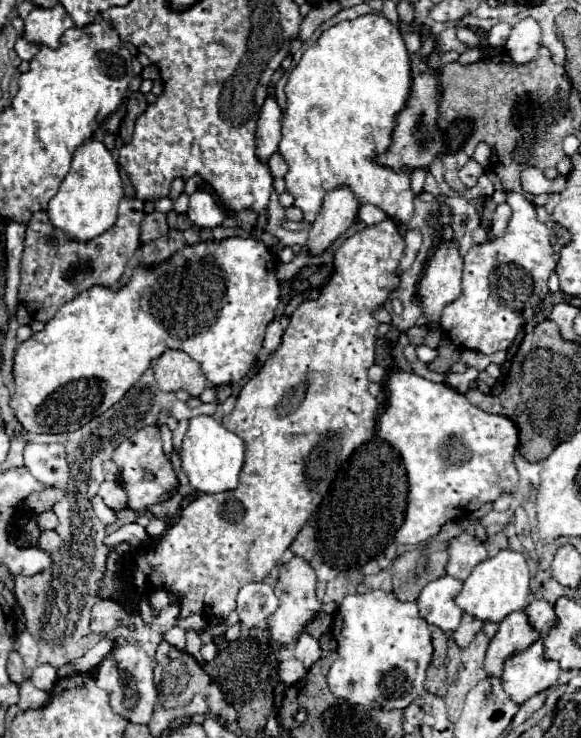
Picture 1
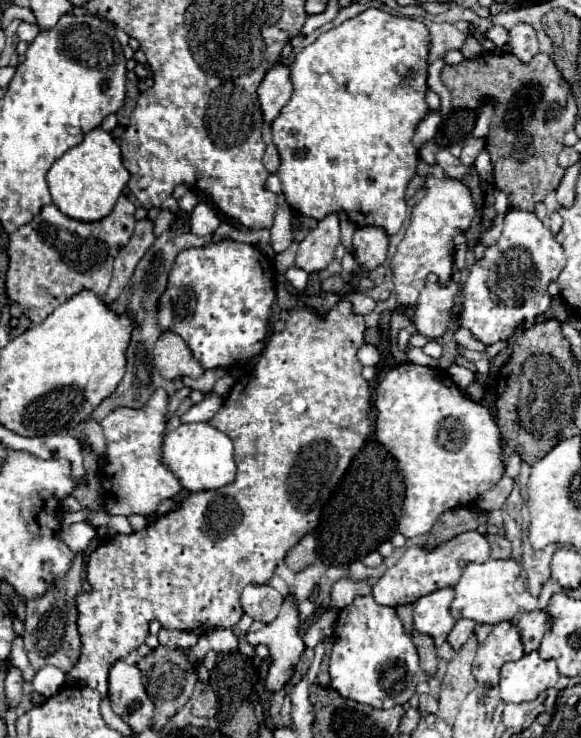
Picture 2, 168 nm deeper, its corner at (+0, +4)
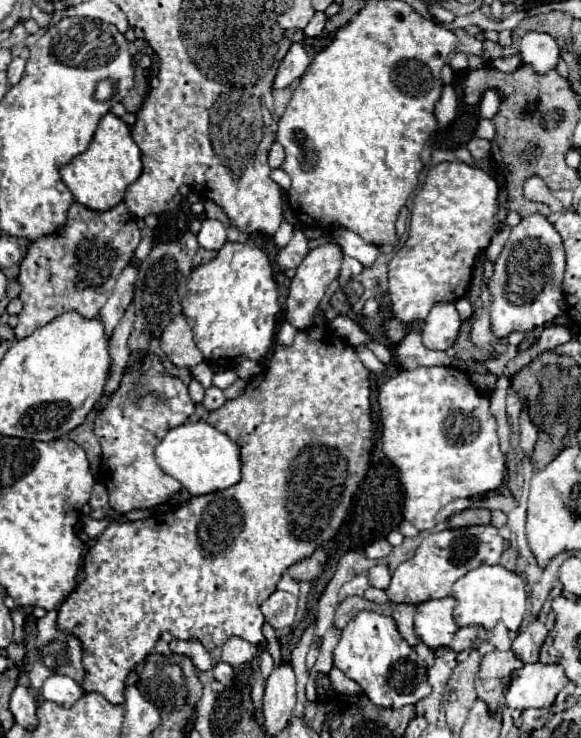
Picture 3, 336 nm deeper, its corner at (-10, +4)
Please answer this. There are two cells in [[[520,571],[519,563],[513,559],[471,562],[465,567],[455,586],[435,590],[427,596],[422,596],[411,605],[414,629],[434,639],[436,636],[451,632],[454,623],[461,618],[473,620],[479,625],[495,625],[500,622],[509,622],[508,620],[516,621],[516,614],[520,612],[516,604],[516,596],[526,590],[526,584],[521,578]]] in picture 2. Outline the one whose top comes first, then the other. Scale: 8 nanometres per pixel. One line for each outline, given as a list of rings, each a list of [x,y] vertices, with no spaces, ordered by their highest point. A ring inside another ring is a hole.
[[[488,559],[487,562],[471,562],[465,567],[460,580],[453,586],[455,596],[450,604],[450,614],[454,620],[461,618],[473,620],[480,624],[498,624],[500,622],[516,621],[520,612],[516,604],[516,596],[526,590],[526,584],[521,578],[521,569],[513,559]]]
[[[449,587],[435,590],[416,600],[411,605],[414,629],[432,639],[451,632],[457,621],[450,614],[450,604],[454,596],[453,587]]]

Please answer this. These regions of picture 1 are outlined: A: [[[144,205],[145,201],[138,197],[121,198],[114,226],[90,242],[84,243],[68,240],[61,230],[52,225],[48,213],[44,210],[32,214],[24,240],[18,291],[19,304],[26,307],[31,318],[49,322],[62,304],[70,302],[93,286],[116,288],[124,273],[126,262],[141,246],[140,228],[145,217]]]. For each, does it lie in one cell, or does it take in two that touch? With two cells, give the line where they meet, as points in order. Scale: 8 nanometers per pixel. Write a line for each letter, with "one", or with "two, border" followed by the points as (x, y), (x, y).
A: one

